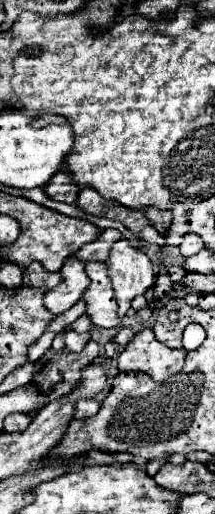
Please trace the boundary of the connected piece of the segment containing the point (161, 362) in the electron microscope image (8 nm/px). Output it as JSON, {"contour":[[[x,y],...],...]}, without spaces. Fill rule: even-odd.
{"contour":[[[143,329],[127,343],[117,359],[121,373],[147,373],[153,381],[163,383],[167,377],[181,371],[185,353],[159,343],[151,329]]]}

